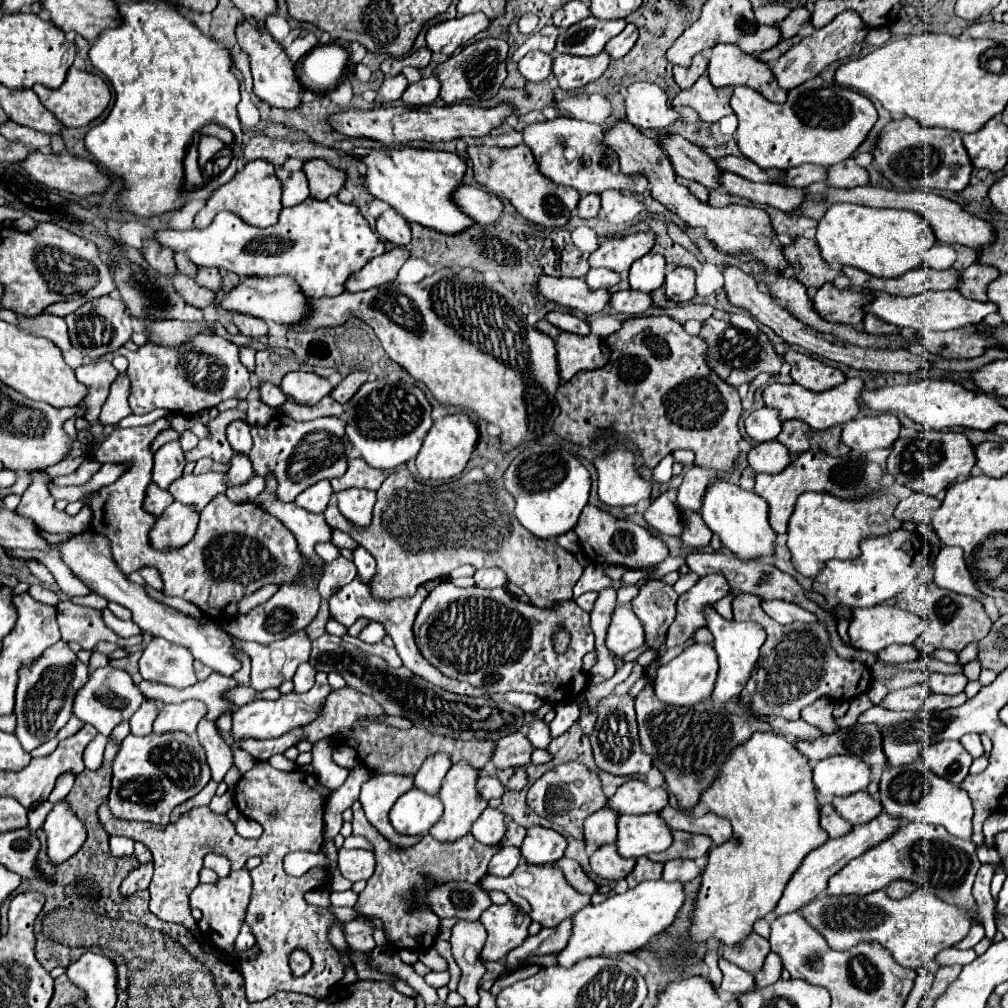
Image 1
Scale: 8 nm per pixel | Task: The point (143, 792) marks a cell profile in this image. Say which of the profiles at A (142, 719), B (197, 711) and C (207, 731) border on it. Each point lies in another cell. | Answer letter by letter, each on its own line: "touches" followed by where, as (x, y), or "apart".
A: touches (140, 736)
B: touches (174, 731)
C: touches (205, 755)

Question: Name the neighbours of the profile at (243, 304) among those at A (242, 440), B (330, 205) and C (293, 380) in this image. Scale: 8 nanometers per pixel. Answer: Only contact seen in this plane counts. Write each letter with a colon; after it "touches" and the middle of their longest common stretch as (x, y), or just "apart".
A: apart
B: touches (278, 276)
C: apart

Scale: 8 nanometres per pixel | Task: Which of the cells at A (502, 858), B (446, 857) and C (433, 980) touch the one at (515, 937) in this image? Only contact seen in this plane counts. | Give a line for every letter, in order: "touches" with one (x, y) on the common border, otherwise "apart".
A: apart
B: apart
C: apart

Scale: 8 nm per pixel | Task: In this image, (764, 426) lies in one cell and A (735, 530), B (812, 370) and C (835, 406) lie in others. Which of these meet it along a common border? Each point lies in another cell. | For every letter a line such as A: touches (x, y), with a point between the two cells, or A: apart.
A: apart
B: apart
C: touches (775, 410)

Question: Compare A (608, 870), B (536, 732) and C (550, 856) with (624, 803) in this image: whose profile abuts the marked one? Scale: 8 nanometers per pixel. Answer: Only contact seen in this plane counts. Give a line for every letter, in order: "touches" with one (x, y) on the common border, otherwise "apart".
A: apart
B: apart
C: apart

